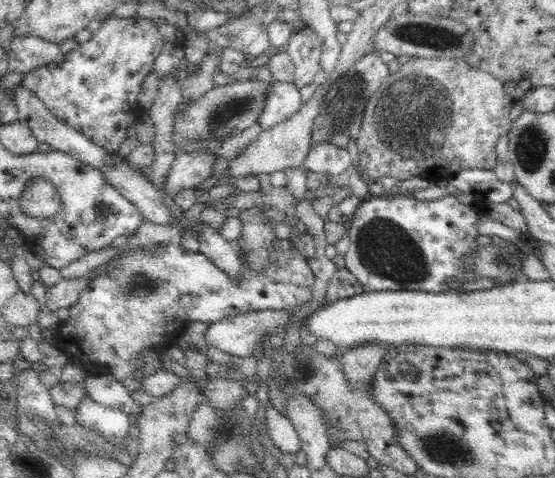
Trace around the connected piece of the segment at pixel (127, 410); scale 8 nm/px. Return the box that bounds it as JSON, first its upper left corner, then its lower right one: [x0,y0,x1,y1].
[85,373,142,417]

